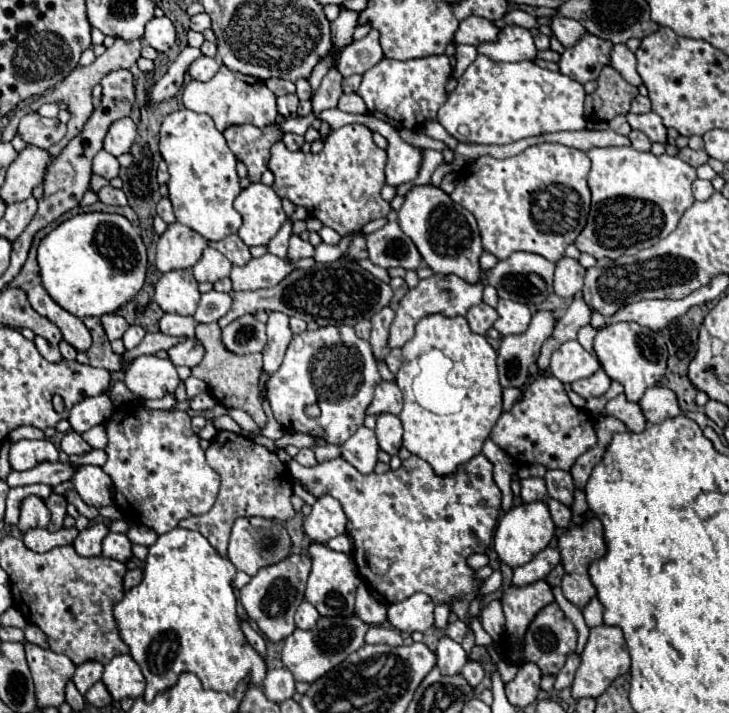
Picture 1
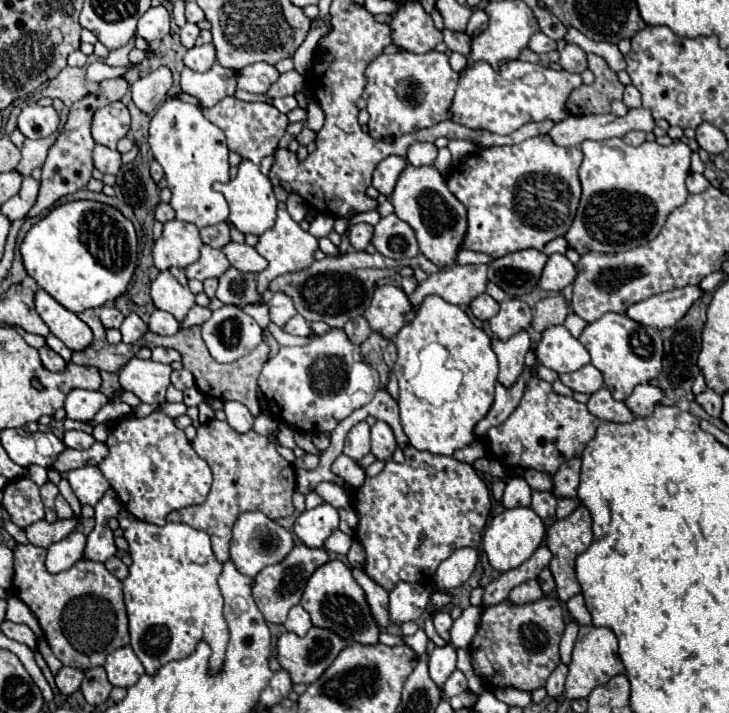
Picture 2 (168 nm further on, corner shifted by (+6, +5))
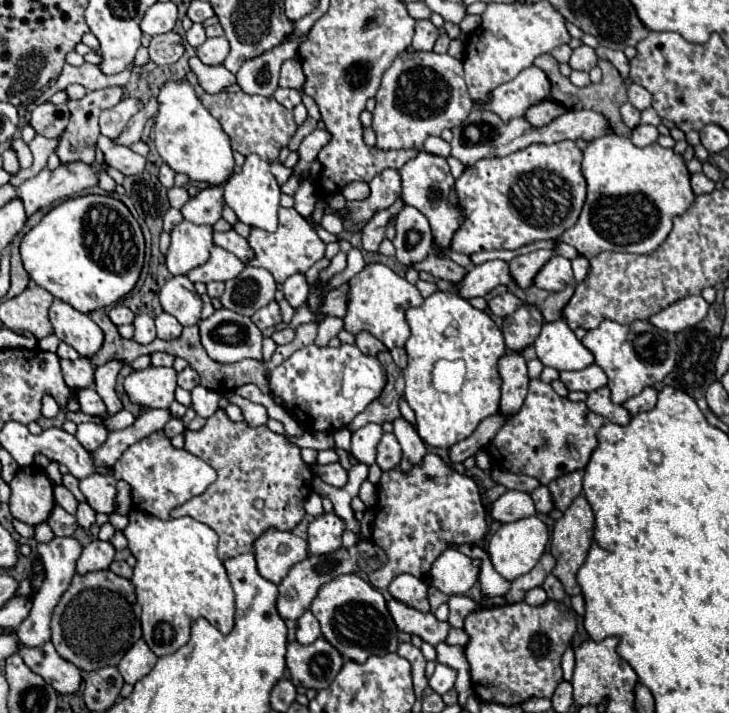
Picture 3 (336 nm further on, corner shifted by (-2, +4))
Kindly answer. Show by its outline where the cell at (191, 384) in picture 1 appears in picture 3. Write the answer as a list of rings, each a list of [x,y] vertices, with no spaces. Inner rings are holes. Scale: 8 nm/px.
[[[185,368],[179,372],[179,386],[185,390],[193,390],[199,386],[199,374],[193,368]]]

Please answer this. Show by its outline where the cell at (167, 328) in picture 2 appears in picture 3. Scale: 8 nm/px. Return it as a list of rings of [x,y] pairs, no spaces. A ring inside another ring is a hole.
[[[163,312],[155,318],[155,324],[157,324],[157,338],[161,340],[173,340],[181,334],[183,326],[177,322],[177,318],[173,318],[171,314]]]

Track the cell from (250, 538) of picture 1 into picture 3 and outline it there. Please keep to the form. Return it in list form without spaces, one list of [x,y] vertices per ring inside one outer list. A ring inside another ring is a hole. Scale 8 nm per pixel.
[[[267,530],[261,534],[261,538],[253,542],[253,552],[257,560],[257,572],[273,584],[279,584],[293,564],[309,556],[307,542],[303,538],[281,530]]]

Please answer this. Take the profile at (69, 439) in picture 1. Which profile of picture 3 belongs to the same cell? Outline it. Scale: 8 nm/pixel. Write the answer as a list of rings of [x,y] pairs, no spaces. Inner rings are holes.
[[[79,424],[77,426],[77,434],[75,438],[81,442],[81,446],[87,452],[97,450],[105,440],[107,440],[109,430],[105,426],[97,426],[97,424]]]

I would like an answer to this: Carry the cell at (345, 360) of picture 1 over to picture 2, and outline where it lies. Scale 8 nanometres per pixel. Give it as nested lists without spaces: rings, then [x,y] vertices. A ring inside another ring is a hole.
[[[331,329],[327,335],[313,337],[311,343],[303,347],[281,347],[277,355],[265,363],[259,375],[259,389],[263,391],[271,413],[281,423],[289,423],[291,427],[305,433],[331,433],[339,421],[373,399],[379,389],[379,373],[365,365],[359,347],[353,345],[341,329]]]

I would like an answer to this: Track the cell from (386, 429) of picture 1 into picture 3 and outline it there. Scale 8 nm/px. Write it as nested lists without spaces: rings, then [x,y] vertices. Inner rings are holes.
[[[393,432],[389,434],[383,434],[379,446],[377,446],[377,464],[381,470],[391,470],[391,468],[397,468],[399,466],[399,460],[401,460],[401,446],[395,438]]]

